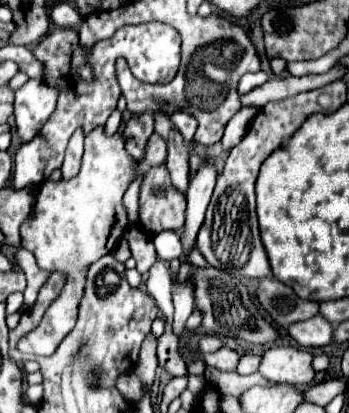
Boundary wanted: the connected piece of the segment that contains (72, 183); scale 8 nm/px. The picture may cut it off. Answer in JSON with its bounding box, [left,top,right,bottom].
[17,127,137,355]

